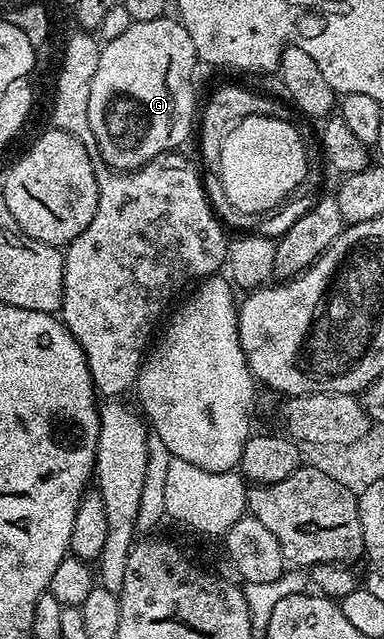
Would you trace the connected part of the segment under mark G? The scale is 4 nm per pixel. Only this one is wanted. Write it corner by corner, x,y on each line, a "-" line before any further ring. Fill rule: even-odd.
163,16
157,18
156,20
144,20
143,22
131,22
130,27
128,27
121,36
116,36
116,40
105,43
105,45
101,47
100,64
96,64
96,76
92,76
92,84
90,85
90,91
88,92
88,124
92,128
92,136
96,136
96,144
100,148
100,156
113,168
113,170
120,170
123,172
138,170
144,164
148,164
156,156
177,151
179,148
182,148
182,145
184,145
189,138
191,141
192,131
196,126
196,106
194,110
194,69
196,69
198,65
200,65
200,59
198,53
196,52
196,44
192,44
192,36
188,36
188,28
184,28
182,23
179,22
177,17
174,16

